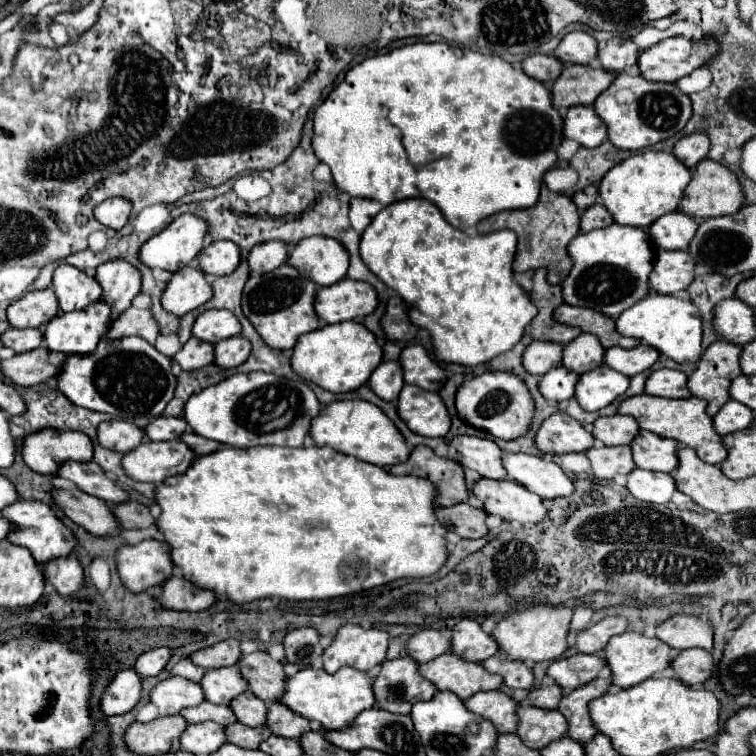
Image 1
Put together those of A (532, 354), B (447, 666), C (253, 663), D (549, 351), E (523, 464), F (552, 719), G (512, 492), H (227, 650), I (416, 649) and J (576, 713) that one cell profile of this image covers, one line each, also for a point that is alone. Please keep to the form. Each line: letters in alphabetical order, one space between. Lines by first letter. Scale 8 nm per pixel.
A D
B
C
E
F
G
H
I
J

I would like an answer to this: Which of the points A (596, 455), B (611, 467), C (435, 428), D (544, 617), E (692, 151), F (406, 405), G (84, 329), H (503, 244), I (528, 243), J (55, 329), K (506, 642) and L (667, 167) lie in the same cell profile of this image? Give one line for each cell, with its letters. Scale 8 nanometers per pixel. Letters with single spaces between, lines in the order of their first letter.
A B
C F
D K
E
G J
H
I
L

